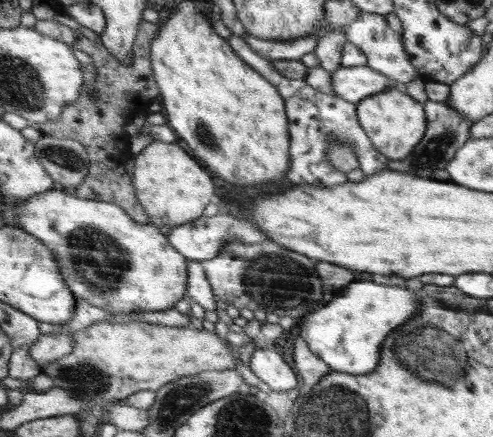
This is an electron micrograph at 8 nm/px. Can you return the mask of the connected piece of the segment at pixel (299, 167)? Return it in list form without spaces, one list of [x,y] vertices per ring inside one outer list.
[[[232,34],[226,40],[243,61],[252,65],[266,80],[270,81],[270,84],[277,87],[278,92],[285,100],[291,134],[290,153],[292,158],[290,164],[294,166],[294,168],[290,168],[290,176],[286,176],[290,182],[296,182],[296,184],[318,184],[320,182],[326,186],[346,182],[346,174],[336,170],[326,157],[326,152],[330,150],[334,140],[338,140],[338,142],[342,140],[342,144],[354,142],[352,150],[358,156],[359,169],[362,169],[366,176],[372,176],[372,174],[386,169],[389,159],[374,148],[368,134],[362,130],[357,116],[357,105],[336,94],[320,92],[304,79],[291,79],[282,76],[271,60],[254,52],[254,49],[250,48],[250,45],[238,35]]]

